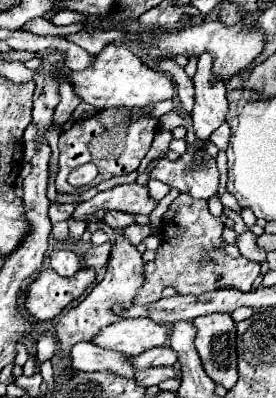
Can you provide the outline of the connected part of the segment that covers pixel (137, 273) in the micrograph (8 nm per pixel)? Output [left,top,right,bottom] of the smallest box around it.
[56,238,144,368]

